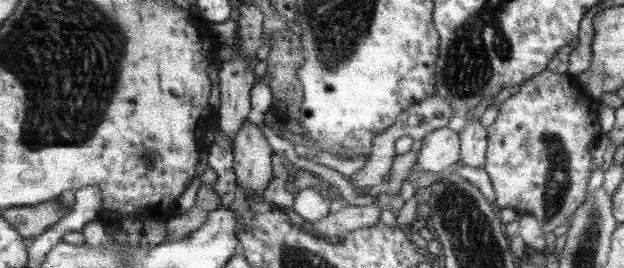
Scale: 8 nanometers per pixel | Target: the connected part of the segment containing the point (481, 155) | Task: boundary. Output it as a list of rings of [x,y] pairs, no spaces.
[[[480,119],[470,120],[459,131],[459,138],[461,141],[459,159],[463,161],[463,165],[483,169],[487,160],[487,128],[480,124]]]

